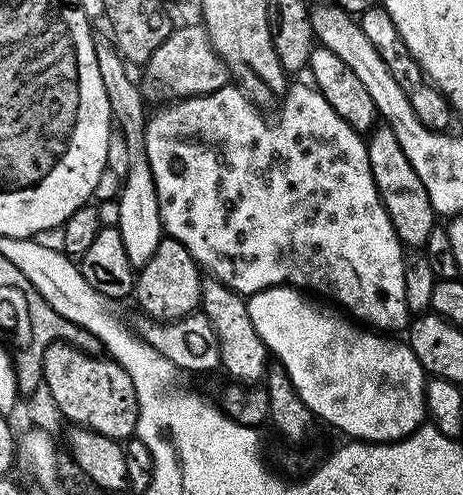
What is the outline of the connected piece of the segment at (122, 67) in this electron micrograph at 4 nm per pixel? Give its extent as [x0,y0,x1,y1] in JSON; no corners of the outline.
[94,29,164,268]

